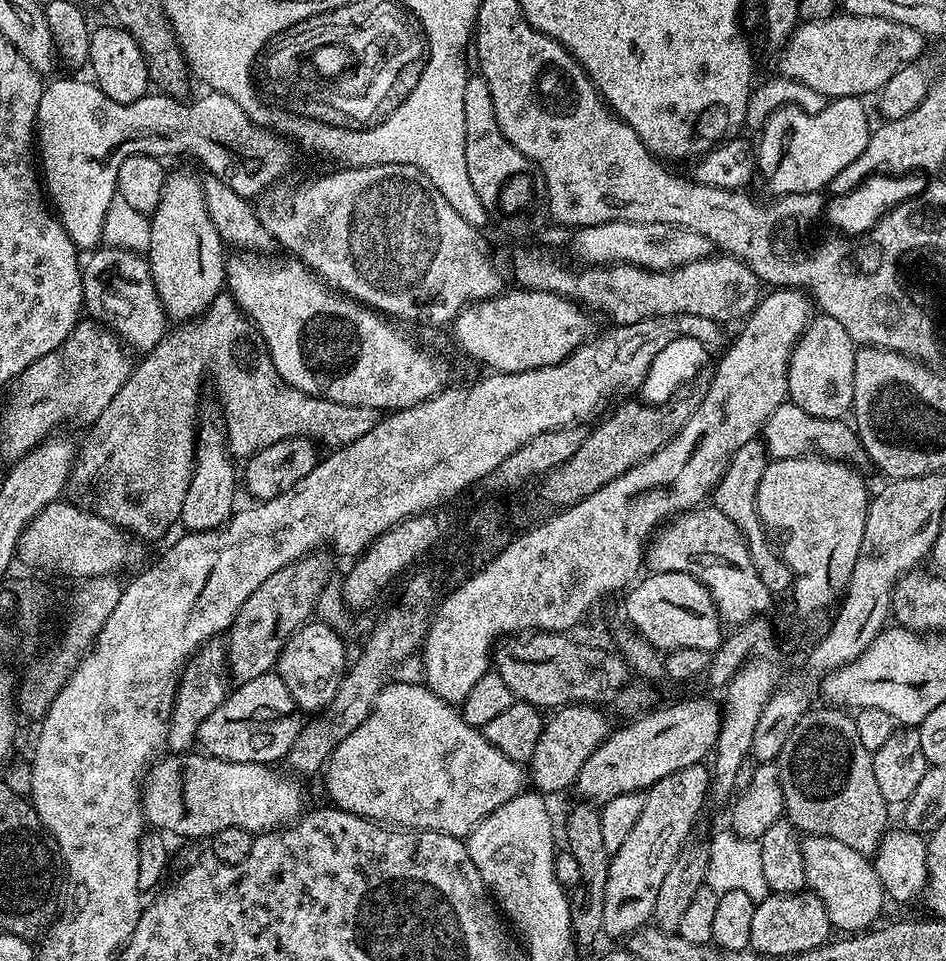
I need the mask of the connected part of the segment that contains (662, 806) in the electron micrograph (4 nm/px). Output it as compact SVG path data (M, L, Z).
M703 763L684 768L681 772L662 778L644 796L642 814L634 822L634 830L626 842L611 853L606 878L603 931L612 936L627 938L645 927L655 917L658 886L674 866L674 858L689 843L688 835L696 824L710 796L710 772Z

